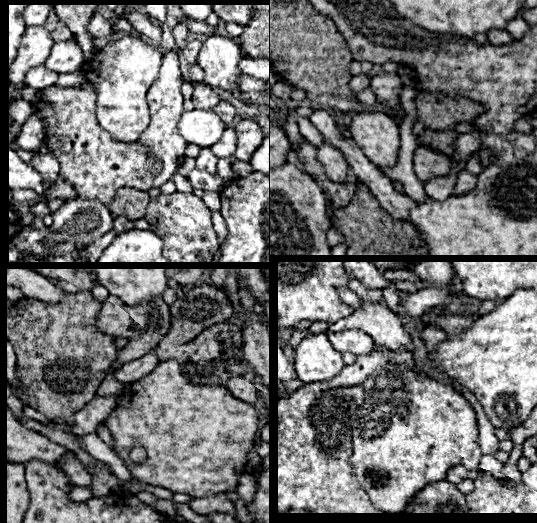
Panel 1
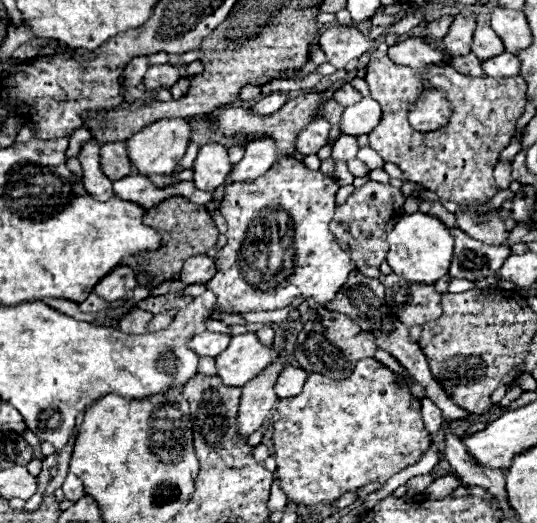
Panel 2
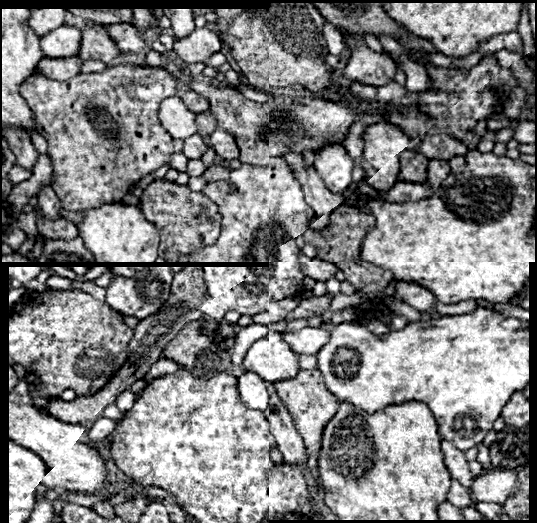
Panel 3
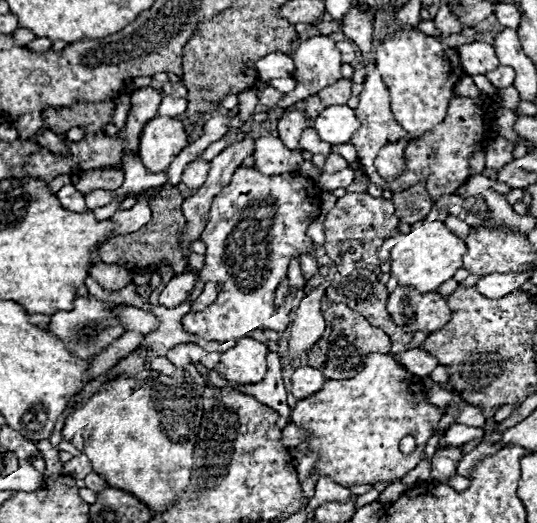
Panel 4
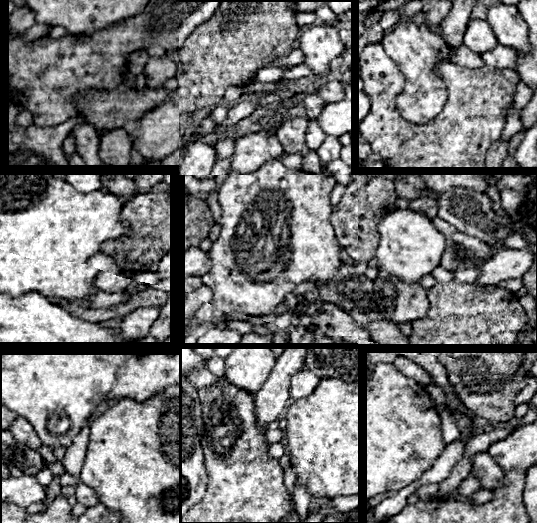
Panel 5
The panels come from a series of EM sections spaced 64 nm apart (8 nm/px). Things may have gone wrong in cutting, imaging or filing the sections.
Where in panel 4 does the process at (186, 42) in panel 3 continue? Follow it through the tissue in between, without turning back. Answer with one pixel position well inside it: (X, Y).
(319, 61)

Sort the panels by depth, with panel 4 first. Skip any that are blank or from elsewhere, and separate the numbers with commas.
4, 1, 5, 2, 3

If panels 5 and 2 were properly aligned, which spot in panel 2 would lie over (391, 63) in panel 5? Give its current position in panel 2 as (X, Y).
(399, 73)

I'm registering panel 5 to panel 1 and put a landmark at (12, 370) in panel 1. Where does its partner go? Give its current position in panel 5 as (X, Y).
(523, 369)

